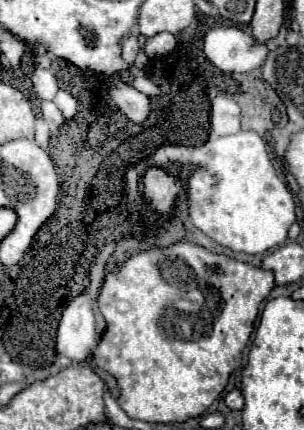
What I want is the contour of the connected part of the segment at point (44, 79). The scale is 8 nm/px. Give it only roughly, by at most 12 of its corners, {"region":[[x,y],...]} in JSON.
{"region":[[47,69],[33,73],[33,87],[41,99],[51,99],[57,91],[53,73]]}

